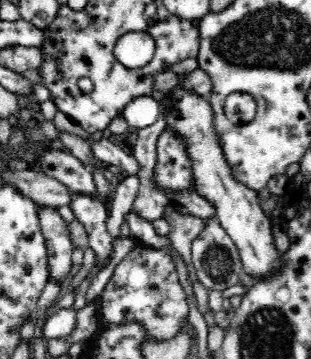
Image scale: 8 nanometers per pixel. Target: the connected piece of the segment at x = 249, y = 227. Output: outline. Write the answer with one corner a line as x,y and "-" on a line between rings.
189,73
178,75
176,89
166,93
162,99
163,108
167,108
167,126
185,140
187,156
191,158
193,189
215,206
215,215
221,227
239,250
244,272
256,281
265,279
273,271
279,271
281,265
282,253
277,250
273,240
273,223
260,206
258,192
239,183
232,175
218,135
214,132
214,111
208,98
193,94
185,88
187,77

